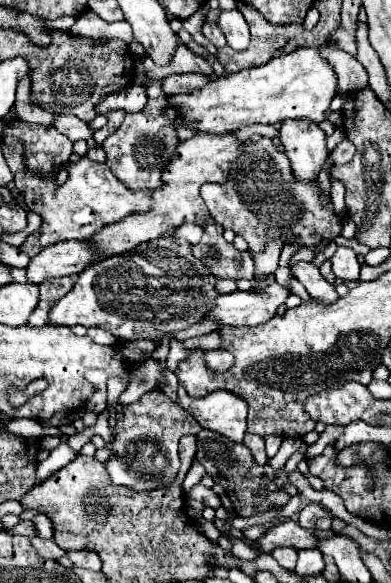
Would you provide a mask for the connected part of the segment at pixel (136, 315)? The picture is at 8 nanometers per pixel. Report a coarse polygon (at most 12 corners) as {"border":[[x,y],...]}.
{"border":[[184,238],[90,264],[52,326],[162,340],[216,304]]}

